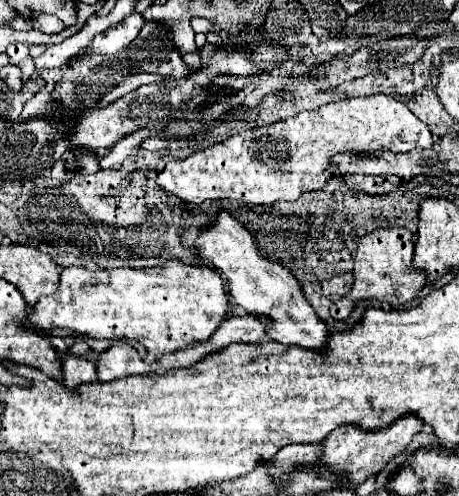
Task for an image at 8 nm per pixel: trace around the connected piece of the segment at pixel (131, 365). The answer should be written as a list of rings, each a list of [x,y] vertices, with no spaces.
[[[123,339],[113,341],[111,349],[103,351],[97,363],[97,375],[99,375],[99,381],[103,383],[123,379],[129,375],[153,375],[153,373],[155,373],[155,367],[139,359],[139,353]]]

